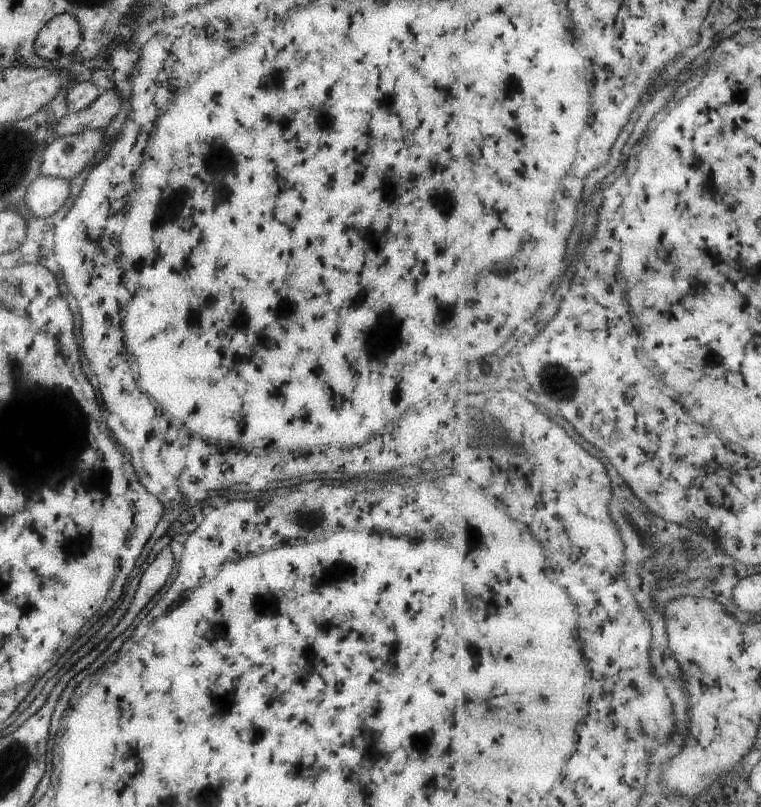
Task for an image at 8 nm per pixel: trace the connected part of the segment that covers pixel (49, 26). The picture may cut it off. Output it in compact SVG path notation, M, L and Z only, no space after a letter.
M61 13L43 23L34 40L34 51L43 60L55 60L73 53L79 40L81 31L76 18Z

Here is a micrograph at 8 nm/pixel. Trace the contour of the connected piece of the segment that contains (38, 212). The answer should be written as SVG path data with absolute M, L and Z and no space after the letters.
M37 175L25 190L25 204L29 208L29 216L47 218L58 208L69 194L69 181L59 177Z

